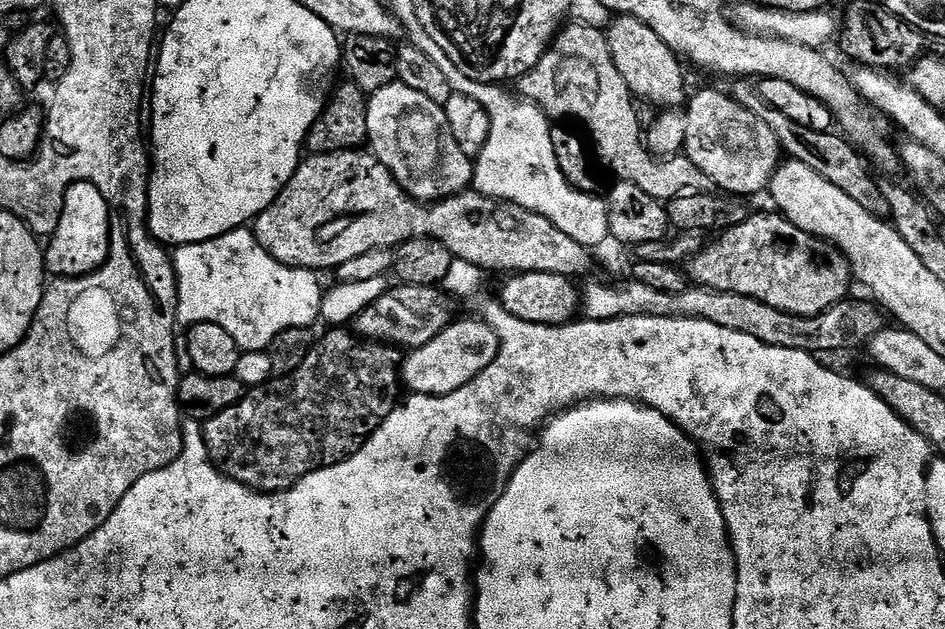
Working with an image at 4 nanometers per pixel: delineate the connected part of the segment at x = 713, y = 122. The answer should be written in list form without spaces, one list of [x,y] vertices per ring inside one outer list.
[[[715,87],[704,88],[686,104],[686,140],[683,155],[691,167],[702,170],[721,193],[749,198],[767,189],[772,173],[782,160],[782,149],[774,132],[750,110],[738,106]]]

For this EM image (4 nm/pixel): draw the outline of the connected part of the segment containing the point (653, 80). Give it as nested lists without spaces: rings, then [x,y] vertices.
[[[617,15],[607,25],[606,35],[614,66],[618,66],[618,74],[626,78],[626,86],[633,97],[640,99],[641,96],[652,104],[661,104],[659,107],[664,110],[676,110],[685,103],[681,57],[670,46],[666,46],[666,42],[662,42],[662,38],[658,38],[650,26],[638,22],[638,18],[633,16]]]

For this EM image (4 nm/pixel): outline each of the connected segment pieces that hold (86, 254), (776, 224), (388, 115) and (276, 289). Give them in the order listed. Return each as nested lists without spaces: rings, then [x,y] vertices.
[[[79,180],[67,188],[64,195],[63,212],[50,246],[45,249],[45,269],[55,277],[80,277],[96,272],[107,263],[112,251],[110,245],[110,214],[107,197],[89,180]]]
[[[772,212],[750,214],[738,226],[721,231],[720,240],[705,243],[704,249],[686,265],[689,281],[715,292],[749,296],[791,316],[817,316],[830,310],[839,300],[849,299],[848,287],[854,284],[854,277],[848,259],[828,241],[806,234],[806,230],[798,230],[794,222]]]
[[[399,82],[382,86],[368,96],[366,126],[367,143],[370,145],[372,155],[382,162],[382,166],[386,166],[386,170],[390,170],[390,174],[402,186],[402,190],[415,200],[435,202],[444,200],[447,196],[459,196],[473,183],[473,157],[462,154],[462,146],[454,142],[454,134],[450,130],[450,122],[446,122],[443,107],[430,102],[426,94],[418,94],[418,90],[410,90],[410,86]]]
[[[235,228],[213,240],[182,244],[172,256],[177,272],[177,321],[181,325],[217,324],[246,352],[265,351],[278,334],[291,328],[312,328],[318,320],[317,273],[311,268],[291,268],[278,262],[258,242],[255,231]]]

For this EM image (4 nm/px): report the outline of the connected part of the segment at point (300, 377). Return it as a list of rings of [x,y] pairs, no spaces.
[[[333,327],[328,330],[324,337],[317,339],[313,343],[310,354],[306,354],[306,362],[298,366],[288,376],[277,376],[261,386],[261,388],[251,389],[234,406],[222,410],[222,414],[214,414],[214,418],[203,421],[204,441],[208,447],[208,459],[220,469],[224,475],[232,480],[237,480],[239,484],[244,484],[251,488],[253,492],[284,492],[288,488],[294,487],[303,476],[310,474],[319,468],[328,468],[332,464],[337,464],[340,460],[346,460],[386,419],[386,417],[398,407],[398,401],[402,393],[402,352],[399,347],[391,344],[378,344],[375,340],[365,340],[343,327]]]

